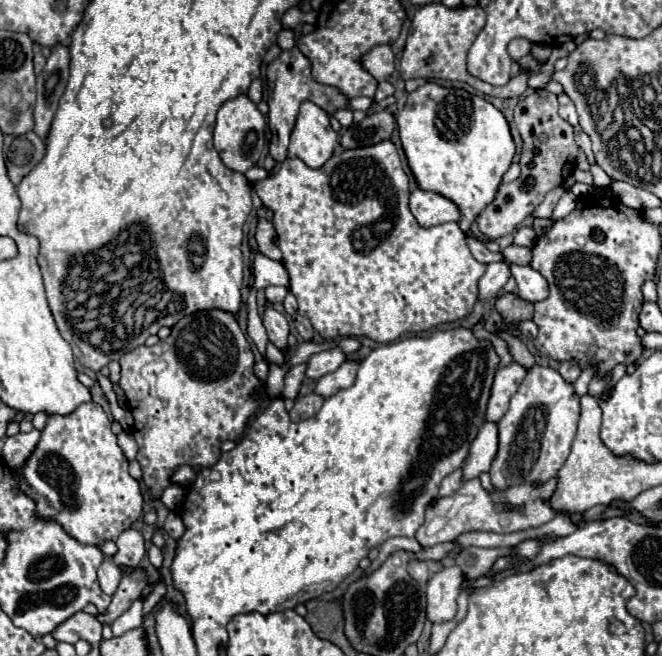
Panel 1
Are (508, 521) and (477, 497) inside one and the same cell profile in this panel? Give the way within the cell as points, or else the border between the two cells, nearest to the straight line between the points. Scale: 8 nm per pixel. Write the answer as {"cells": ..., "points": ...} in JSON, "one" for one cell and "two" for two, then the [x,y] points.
{"cells":"one","points":[[492,513]]}

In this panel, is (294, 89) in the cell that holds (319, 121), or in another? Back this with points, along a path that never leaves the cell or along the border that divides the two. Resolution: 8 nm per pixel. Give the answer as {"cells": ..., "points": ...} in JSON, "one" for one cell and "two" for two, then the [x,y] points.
{"cells":"two","points":[[289,158],[288,147],[291,132],[295,127],[301,104],[306,101],[314,102],[331,116]]}

